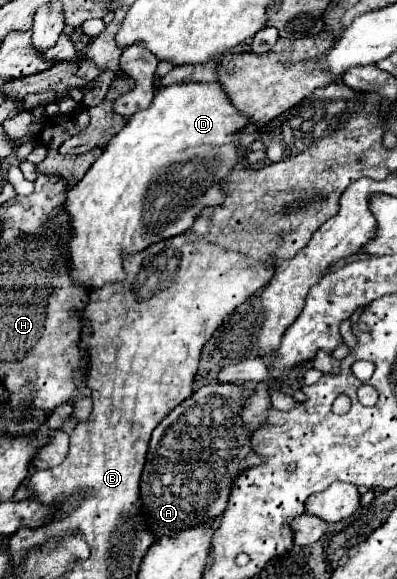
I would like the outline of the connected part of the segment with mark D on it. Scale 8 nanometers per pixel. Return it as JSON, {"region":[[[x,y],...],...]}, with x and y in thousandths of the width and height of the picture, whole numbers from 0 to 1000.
{"region":[[[489,142],[398,155],[383,180],[317,211],[171,335],[166,363],[186,390],[186,411],[176,415],[176,446],[186,446],[191,466],[186,487],[222,497],[247,497],[267,487],[307,487],[317,480],[307,466],[312,435],[332,439],[408,411],[469,401],[509,359],[559,349],[564,335],[554,314],[579,297],[579,287],[589,287],[599,256],[589,231],[610,221],[605,197],[569,176],[569,162],[549,155],[549,142]]]}

